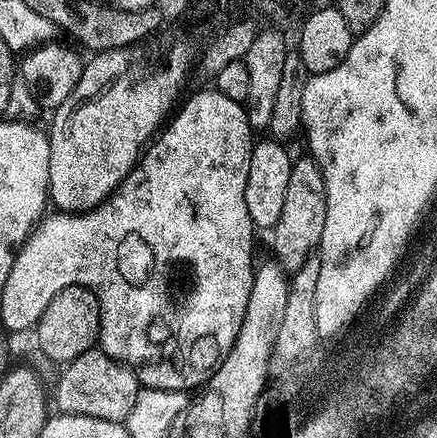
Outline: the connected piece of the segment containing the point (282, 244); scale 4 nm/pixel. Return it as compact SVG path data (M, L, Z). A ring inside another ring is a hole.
M313 156L295 157L294 167L288 176L288 193L284 200L284 212L280 212L280 220L274 225L274 250L277 259L287 271L293 272L301 268L309 254L315 253L318 242L324 232L326 219L326 180L322 169Z

